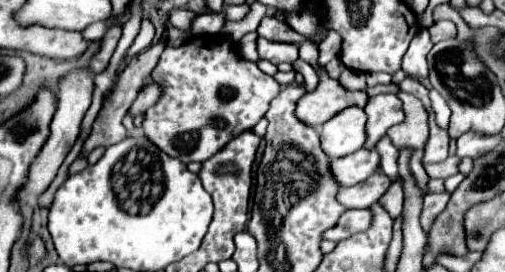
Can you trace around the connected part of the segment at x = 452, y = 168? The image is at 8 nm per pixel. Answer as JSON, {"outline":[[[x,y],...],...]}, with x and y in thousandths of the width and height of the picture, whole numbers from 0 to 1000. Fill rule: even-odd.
{"outline":[[[895,570],[895,577],[887,577],[887,585],[883,585],[883,592],[875,592],[875,599],[844,607],[844,636],[848,636],[848,651],[883,658],[883,651],[891,651],[891,643],[903,643],[903,636],[907,636],[907,599],[911,599],[911,577]]]}

